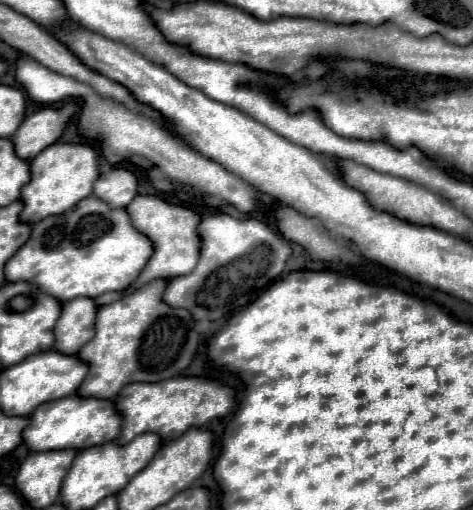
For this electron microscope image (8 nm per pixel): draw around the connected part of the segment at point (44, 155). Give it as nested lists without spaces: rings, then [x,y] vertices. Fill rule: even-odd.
[[[53,144],[29,162],[29,170],[31,180],[21,188],[23,210],[19,220],[25,224],[35,224],[43,218],[67,212],[73,204],[89,196],[93,190],[93,180],[99,176],[97,152],[87,144]]]

